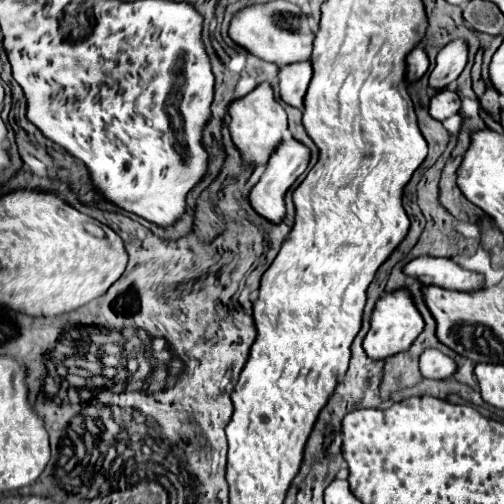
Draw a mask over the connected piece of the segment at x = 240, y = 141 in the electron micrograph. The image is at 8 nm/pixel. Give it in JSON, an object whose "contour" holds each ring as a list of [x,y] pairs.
{"contour":[[[266,82],[256,86],[244,98],[232,102],[230,108],[228,108],[228,118],[230,118],[228,120],[230,138],[232,138],[234,146],[238,148],[240,156],[242,156],[242,164],[250,166],[250,168],[258,168],[258,166],[268,162],[272,152],[280,146],[280,142],[284,138],[284,132],[288,128],[286,112],[282,108],[282,104],[276,100],[272,88]]]}

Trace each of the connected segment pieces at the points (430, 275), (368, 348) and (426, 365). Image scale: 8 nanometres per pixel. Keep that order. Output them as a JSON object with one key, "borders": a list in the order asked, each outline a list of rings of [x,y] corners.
{"borders":[[[[418,256],[404,266],[404,274],[420,280],[422,284],[436,284],[440,288],[450,290],[468,290],[474,292],[476,288],[484,288],[484,276],[460,268],[450,258],[432,258],[432,256]]],[[[406,288],[390,292],[376,302],[376,308],[372,314],[372,326],[370,326],[370,332],[366,334],[364,344],[362,344],[364,352],[372,360],[386,360],[394,354],[406,352],[412,346],[412,342],[418,338],[422,328],[424,328],[424,320],[420,316],[420,312],[416,310],[416,306],[410,298],[410,292]]],[[[424,350],[420,356],[420,372],[424,378],[448,380],[456,372],[456,364],[452,358],[444,356],[438,350]]]]}

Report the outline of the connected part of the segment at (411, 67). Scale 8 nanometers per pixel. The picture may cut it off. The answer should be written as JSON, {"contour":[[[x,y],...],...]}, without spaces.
{"contour":[[[414,48],[406,58],[406,78],[408,82],[418,80],[428,70],[428,56],[422,48]]]}

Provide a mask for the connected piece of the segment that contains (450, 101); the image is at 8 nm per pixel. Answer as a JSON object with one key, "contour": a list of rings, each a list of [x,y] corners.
{"contour":[[[444,88],[430,98],[428,114],[434,120],[446,120],[458,112],[460,112],[460,98],[452,88]]]}

